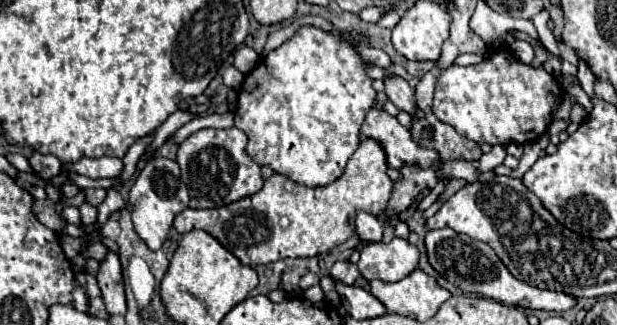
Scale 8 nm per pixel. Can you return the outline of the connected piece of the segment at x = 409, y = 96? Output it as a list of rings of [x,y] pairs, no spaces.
[[[391,75],[387,79],[383,79],[385,83],[385,93],[387,97],[397,105],[397,109],[401,111],[407,111],[409,115],[417,115],[421,117],[423,113],[415,107],[415,101],[413,101],[413,89],[409,87],[409,83],[403,79],[403,77],[397,77],[397,75]]]

